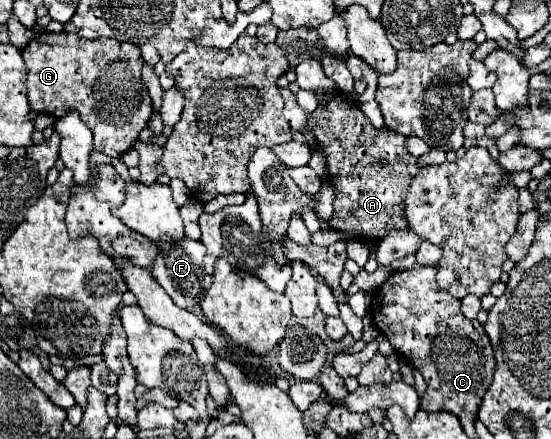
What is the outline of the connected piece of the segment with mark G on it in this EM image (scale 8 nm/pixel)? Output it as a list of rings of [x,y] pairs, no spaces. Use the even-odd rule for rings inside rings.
[[[43,31],[21,53],[27,67],[27,97],[35,113],[47,113],[59,119],[67,109],[75,109],[91,129],[95,149],[109,157],[121,157],[135,145],[139,131],[149,123],[153,113],[149,91],[141,81],[141,67],[145,63],[139,47],[113,38],[89,41],[67,31]]]

